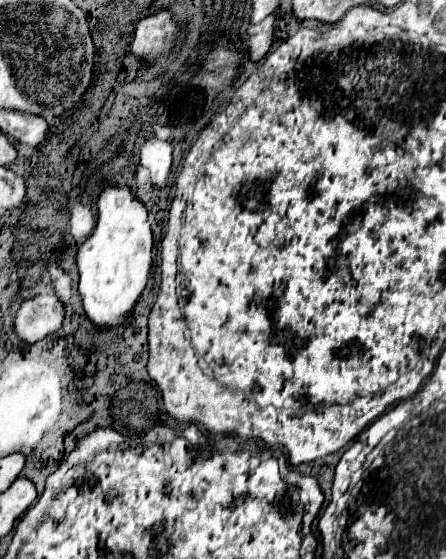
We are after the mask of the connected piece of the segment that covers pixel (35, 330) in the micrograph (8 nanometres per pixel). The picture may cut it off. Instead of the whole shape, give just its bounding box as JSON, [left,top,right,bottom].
[13,294,65,344]

